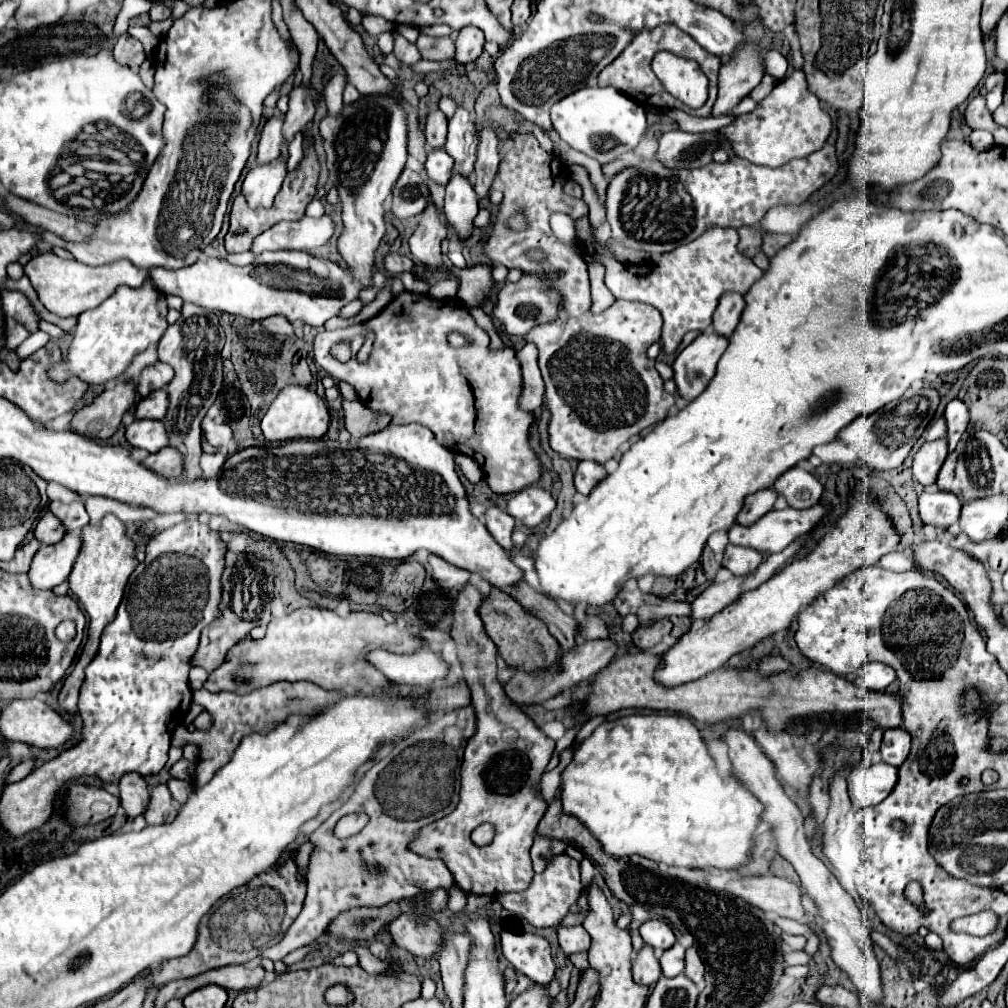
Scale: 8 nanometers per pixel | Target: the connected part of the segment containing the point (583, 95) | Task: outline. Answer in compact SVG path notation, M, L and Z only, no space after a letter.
M583 87L563 97L551 107L551 121L565 143L601 163L637 147L647 129L645 109L615 87Z

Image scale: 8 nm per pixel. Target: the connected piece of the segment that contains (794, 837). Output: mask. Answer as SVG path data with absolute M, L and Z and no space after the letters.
M729 729L725 735L725 743L729 747L729 759L733 763L733 771L735 771L737 779L763 803L761 819L771 825L779 853L787 861L791 861L791 865L795 867L795 871L801 879L801 885L803 885L807 897L811 899L811 903L815 907L815 915L819 917L821 929L823 929L823 933L829 941L829 947L831 947L831 959L855 983L857 993L863 1003L869 1003L869 1005L873 1003L873 1005L881 1007L881 1001L883 1001L881 971L879 971L879 963L873 953L873 941L869 937L869 927L865 925L861 911L855 905L855 899L839 885L839 881L833 877L833 873L827 869L827 865L811 853L811 845L805 837L805 827L803 827L805 817L803 817L801 809L797 807L797 803L785 793L783 783L775 777L773 763L767 759L767 755L755 743L755 739L751 735L747 735L745 731Z

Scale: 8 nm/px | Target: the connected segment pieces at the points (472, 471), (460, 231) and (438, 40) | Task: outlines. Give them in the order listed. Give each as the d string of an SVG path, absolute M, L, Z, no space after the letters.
M457 453L457 455L455 455L455 463L457 463L457 467L461 469L461 473L463 473L471 483L479 483L479 481L483 479L483 473L479 471L479 465L477 465L471 457L467 457L467 455L463 455L463 453Z
M461 175L451 177L451 181L447 183L443 211L445 211L449 225L455 229L457 237L461 241L469 239L475 229L473 219L479 213L479 199L477 199L469 179L463 179Z
M421 33L417 39L417 49L423 59L441 61L441 59L453 59L453 39L451 37L431 37Z

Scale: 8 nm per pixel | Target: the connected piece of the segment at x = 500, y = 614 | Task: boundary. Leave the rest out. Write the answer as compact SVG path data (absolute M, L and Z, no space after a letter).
M493 587L489 597L483 601L479 615L485 623L487 635L493 639L497 651L501 653L507 665L519 667L521 671L533 671L533 669L547 669L557 663L559 643L547 631L547 625L543 625L543 621L533 617L531 613L527 615L527 611L509 593Z

